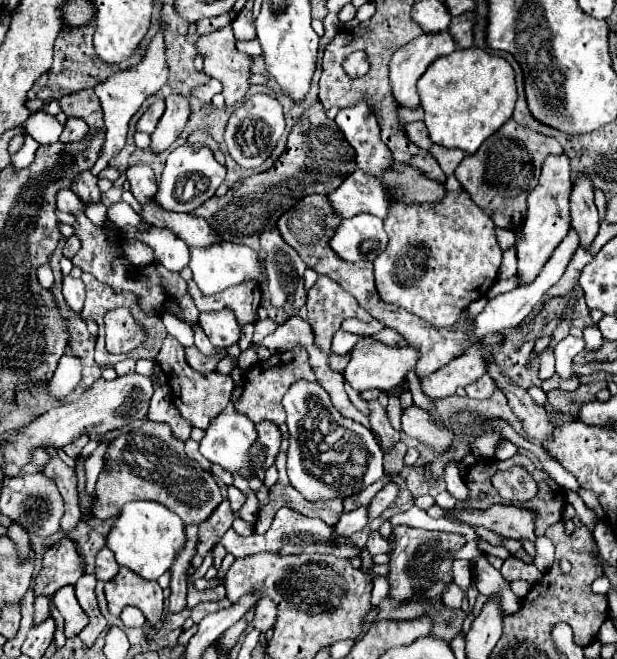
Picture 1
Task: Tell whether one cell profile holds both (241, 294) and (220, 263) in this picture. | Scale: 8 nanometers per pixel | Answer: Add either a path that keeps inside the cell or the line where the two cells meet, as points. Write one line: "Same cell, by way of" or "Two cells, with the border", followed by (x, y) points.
Two cells, with the border (209, 295), (219, 294), (219, 292), (224, 292), (227, 288), (237, 286), (237, 284), (242, 284), (249, 280), (254, 280), (254, 283), (260, 285)

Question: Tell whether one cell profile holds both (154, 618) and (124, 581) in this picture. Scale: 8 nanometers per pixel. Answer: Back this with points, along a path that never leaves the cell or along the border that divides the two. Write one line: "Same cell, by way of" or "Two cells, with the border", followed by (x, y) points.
Same cell, by way of (141, 594)

